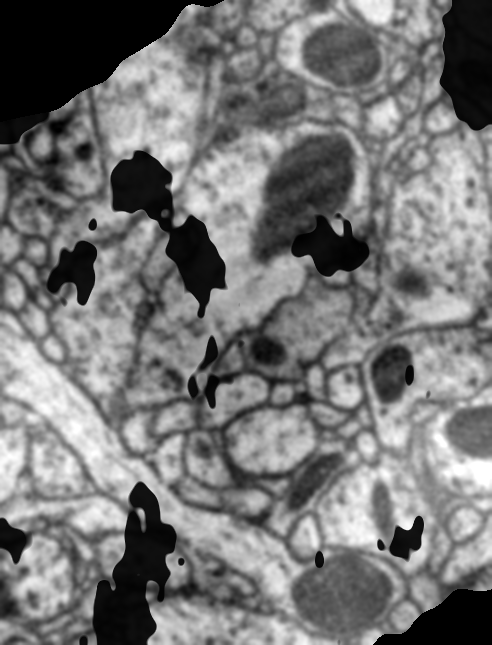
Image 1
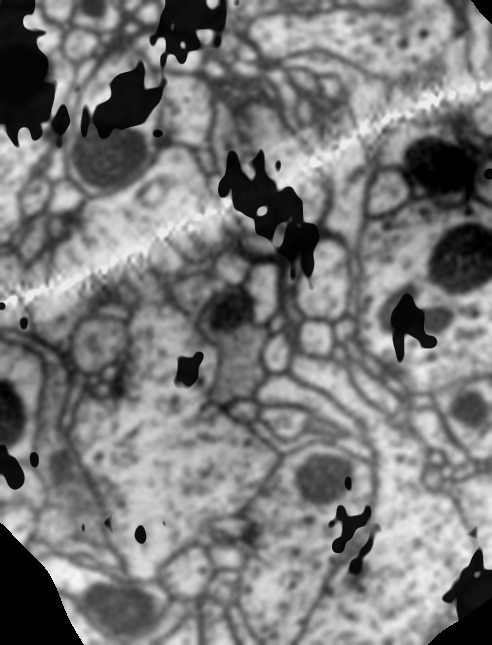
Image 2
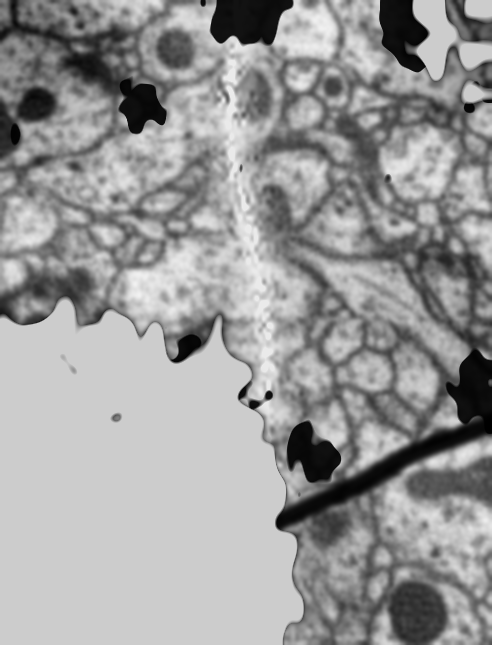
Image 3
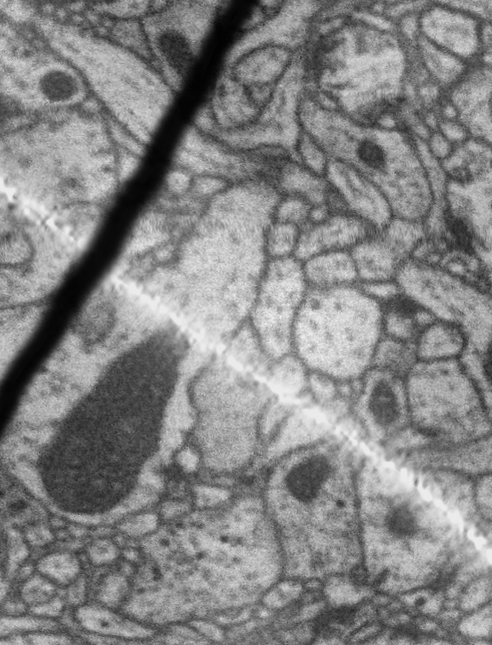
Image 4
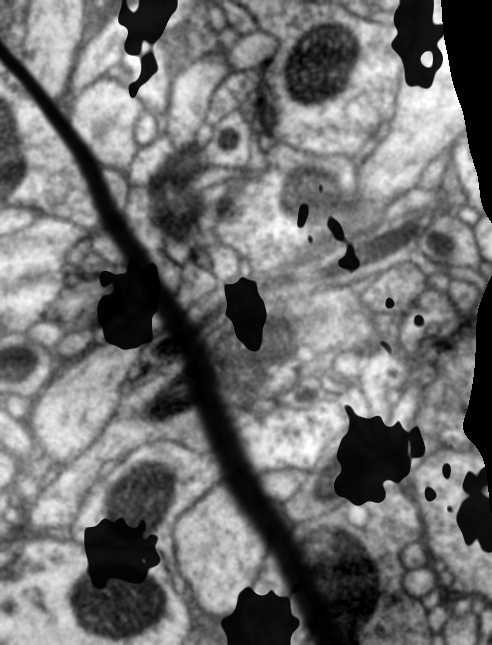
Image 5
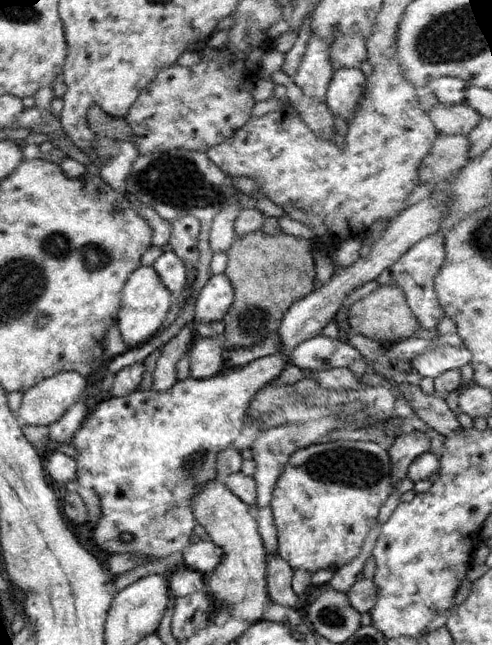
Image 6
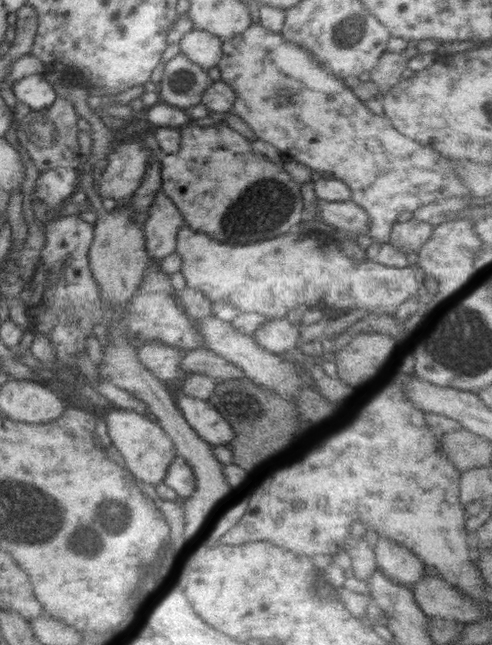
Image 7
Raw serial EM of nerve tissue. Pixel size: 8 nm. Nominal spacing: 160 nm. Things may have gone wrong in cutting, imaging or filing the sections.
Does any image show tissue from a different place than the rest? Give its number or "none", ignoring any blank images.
5

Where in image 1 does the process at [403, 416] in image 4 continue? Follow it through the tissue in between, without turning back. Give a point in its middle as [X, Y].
[313, 477]

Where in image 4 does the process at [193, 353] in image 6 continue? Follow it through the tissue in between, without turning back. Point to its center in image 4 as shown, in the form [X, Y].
[337, 267]

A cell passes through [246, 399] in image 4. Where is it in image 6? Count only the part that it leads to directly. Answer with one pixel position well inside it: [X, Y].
[268, 274]

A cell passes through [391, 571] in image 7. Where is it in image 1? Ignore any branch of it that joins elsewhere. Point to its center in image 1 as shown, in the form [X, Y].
[384, 117]

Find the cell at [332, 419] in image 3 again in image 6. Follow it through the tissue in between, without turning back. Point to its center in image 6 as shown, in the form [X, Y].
[211, 304]

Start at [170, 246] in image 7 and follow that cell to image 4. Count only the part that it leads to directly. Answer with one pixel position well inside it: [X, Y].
[234, 110]

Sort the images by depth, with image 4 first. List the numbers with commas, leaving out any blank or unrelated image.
4, 1, 3, 2, 7, 6

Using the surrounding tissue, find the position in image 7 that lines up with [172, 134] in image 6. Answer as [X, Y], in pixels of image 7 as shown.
[214, 570]

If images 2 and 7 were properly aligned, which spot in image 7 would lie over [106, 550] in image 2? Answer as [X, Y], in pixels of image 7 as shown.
[455, 511]

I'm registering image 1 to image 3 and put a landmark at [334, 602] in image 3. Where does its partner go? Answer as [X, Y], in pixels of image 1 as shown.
[454, 353]

